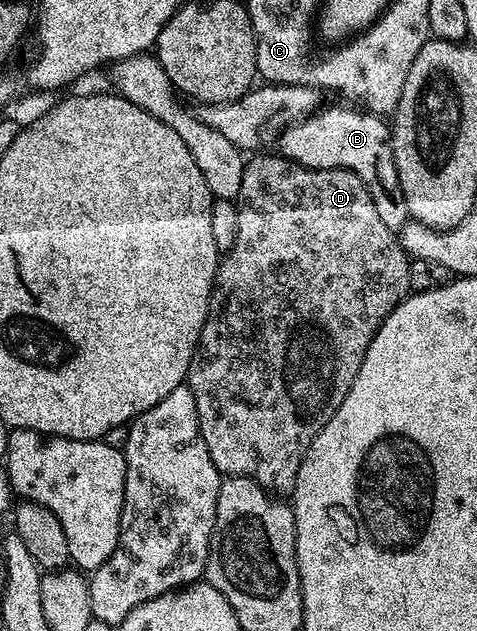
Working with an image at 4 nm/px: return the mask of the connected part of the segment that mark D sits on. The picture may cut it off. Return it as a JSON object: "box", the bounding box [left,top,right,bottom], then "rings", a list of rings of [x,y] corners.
{"box":[185,153,412,497],"rings":[[[259,153],[248,158],[243,168],[239,198],[235,203],[237,241],[233,241],[233,249],[226,251],[220,258],[219,268],[215,271],[215,287],[211,291],[209,313],[205,317],[199,343],[191,358],[185,385],[193,393],[193,401],[197,401],[201,437],[220,476],[244,475],[263,486],[264,491],[287,497],[295,490],[297,473],[317,433],[325,429],[333,413],[337,413],[341,401],[345,401],[377,329],[412,290],[411,259],[400,245],[396,232],[391,231],[385,221],[381,221],[377,205],[373,205],[373,197],[369,197],[369,189],[365,189],[357,173],[347,171],[344,167],[302,167],[292,159],[284,159],[278,153],[267,154],[269,153]]]}

